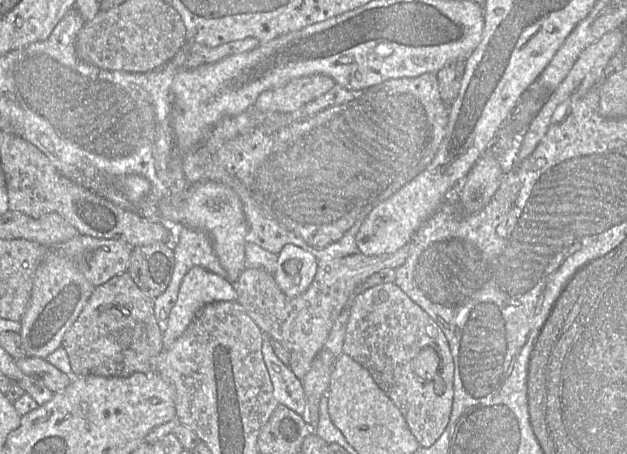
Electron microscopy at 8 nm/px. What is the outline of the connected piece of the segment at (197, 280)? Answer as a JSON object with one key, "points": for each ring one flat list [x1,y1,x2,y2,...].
{"points":[[195,266,183,277,167,328,162,334,166,349,185,331,199,311,215,301,237,301,233,283,207,269]]}

